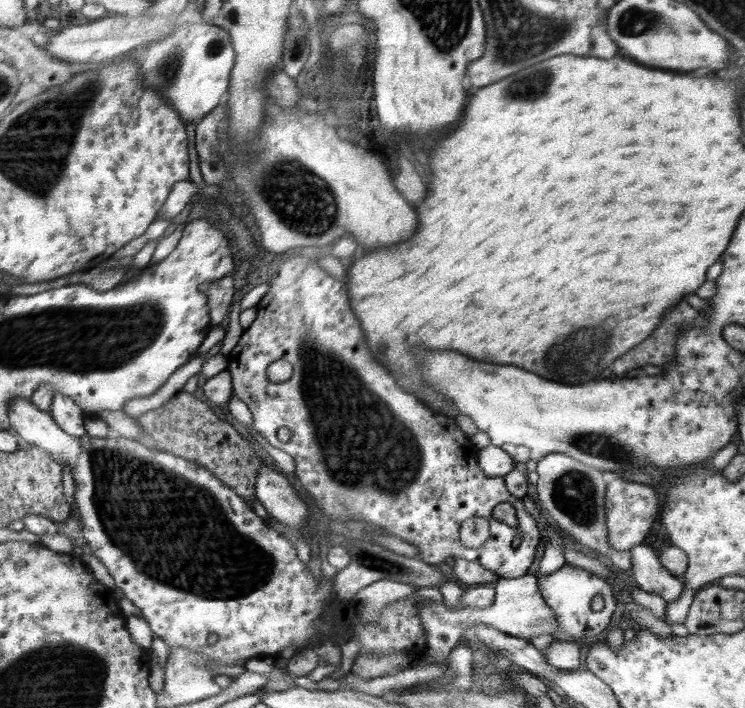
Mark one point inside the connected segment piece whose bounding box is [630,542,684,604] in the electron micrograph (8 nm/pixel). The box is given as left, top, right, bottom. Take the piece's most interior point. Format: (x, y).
(648, 573)

